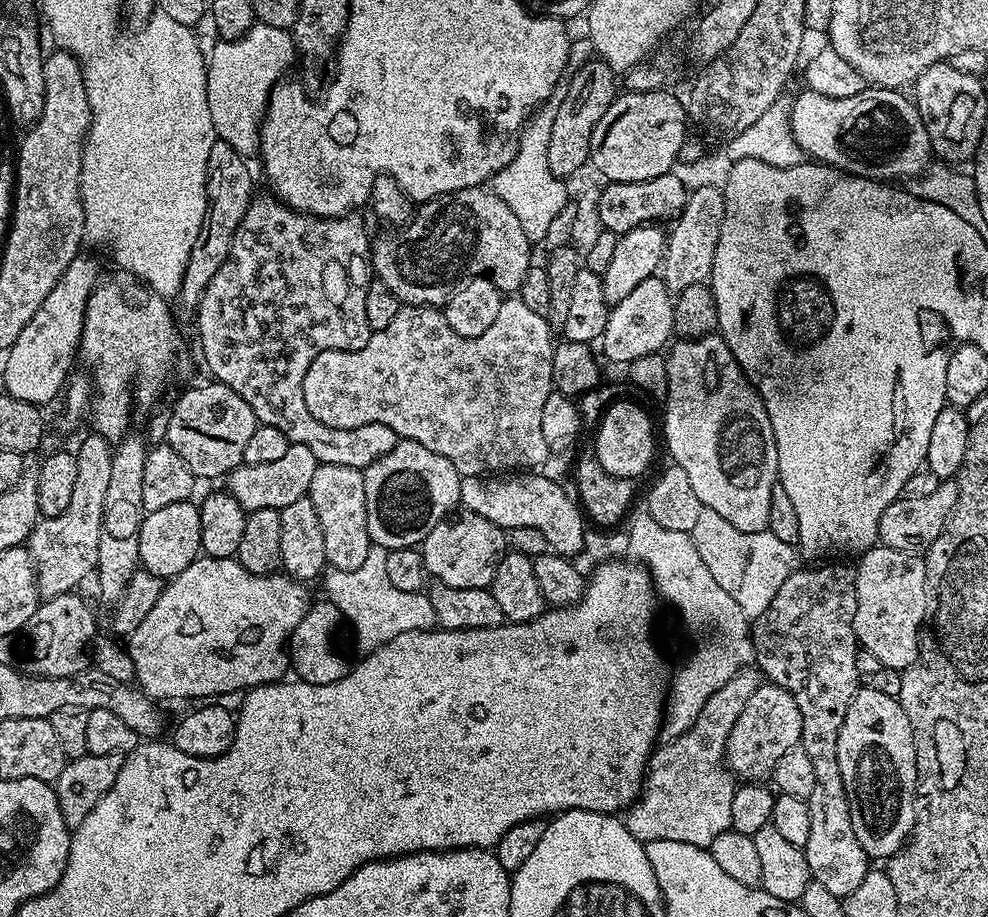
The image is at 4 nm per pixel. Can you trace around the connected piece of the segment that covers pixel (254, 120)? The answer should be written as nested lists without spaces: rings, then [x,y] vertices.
[[[259,22],[253,23],[252,28],[242,36],[242,38],[234,40],[220,40],[216,42],[216,46],[212,52],[209,51],[207,59],[207,106],[210,107],[210,118],[214,123],[215,132],[217,137],[227,142],[228,145],[233,146],[238,150],[240,156],[245,158],[254,158],[259,155],[260,150],[260,126],[263,124],[264,112],[268,108],[269,96],[276,85],[285,77],[284,73],[297,59],[298,53],[296,51],[296,43],[292,37],[291,31],[286,28],[270,26],[269,24],[262,24]]]

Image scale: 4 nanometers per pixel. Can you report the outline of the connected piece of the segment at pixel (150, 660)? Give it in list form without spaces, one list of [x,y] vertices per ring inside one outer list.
[[[201,555],[193,564],[186,566],[186,570],[182,570],[182,574],[171,577],[165,583],[158,602],[154,602],[154,607],[150,609],[150,614],[146,614],[145,620],[138,625],[138,630],[134,630],[131,636],[127,637],[126,649],[134,662],[135,683],[141,692],[145,692],[147,696],[151,696],[157,702],[163,702],[164,699],[200,702],[205,698],[218,698],[223,692],[251,690],[260,684],[274,684],[283,681],[290,672],[290,657],[286,651],[288,637],[292,635],[294,626],[298,626],[298,622],[302,622],[310,603],[310,597],[304,588],[307,587],[301,581],[294,580],[287,574],[255,576],[234,558],[214,558]]]

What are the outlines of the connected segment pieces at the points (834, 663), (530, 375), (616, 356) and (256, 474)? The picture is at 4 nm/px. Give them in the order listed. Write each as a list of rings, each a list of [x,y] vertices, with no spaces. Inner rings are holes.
[[[824,562],[819,566],[797,567],[790,578],[778,586],[778,594],[774,594],[770,606],[766,606],[766,610],[762,610],[762,614],[754,617],[750,624],[752,645],[756,651],[755,667],[760,669],[767,683],[786,690],[790,698],[798,702],[798,714],[802,714],[799,747],[806,750],[814,769],[814,790],[810,790],[807,798],[810,806],[810,839],[803,848],[804,857],[810,866],[812,879],[822,882],[830,894],[841,898],[849,896],[870,870],[870,857],[866,850],[862,850],[862,842],[858,842],[858,834],[854,834],[854,822],[850,822],[846,786],[838,766],[838,734],[842,730],[846,710],[850,710],[850,702],[861,687],[861,661],[858,656],[856,660],[858,641],[854,630],[854,618],[858,610],[856,573],[844,564],[847,563]]]
[[[519,298],[501,299],[498,318],[490,325],[486,334],[478,334],[478,338],[462,338],[462,334],[456,334],[450,328],[450,322],[446,322],[443,311],[436,306],[401,306],[398,314],[394,314],[394,322],[386,326],[386,330],[373,332],[370,342],[362,346],[362,350],[343,352],[335,348],[326,350],[310,362],[310,370],[306,370],[304,379],[304,397],[306,406],[318,422],[322,422],[331,428],[357,428],[367,424],[381,424],[390,426],[390,430],[399,439],[413,440],[428,450],[434,450],[436,454],[442,454],[454,462],[454,470],[460,472],[461,477],[487,476],[489,474],[504,474],[509,470],[536,470],[544,459],[550,456],[546,446],[546,437],[542,435],[542,406],[546,406],[546,398],[554,391],[552,383],[552,351],[554,339],[552,340],[553,325],[547,319],[534,310],[528,309],[526,302]]]
[[[657,275],[642,282],[622,302],[609,309],[606,329],[600,339],[605,356],[622,365],[632,363],[646,354],[660,352],[673,337],[673,310],[675,303],[664,281]]]
[[[289,443],[286,454],[277,458],[274,462],[262,462],[261,464],[241,464],[226,477],[226,490],[249,513],[263,508],[282,509],[290,506],[290,502],[298,502],[298,498],[307,496],[310,490],[310,482],[314,482],[314,470],[318,467],[318,461],[310,446]]]

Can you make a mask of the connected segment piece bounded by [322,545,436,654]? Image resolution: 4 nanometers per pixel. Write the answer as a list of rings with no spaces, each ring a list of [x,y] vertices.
[[[373,545],[367,552],[365,562],[355,570],[338,570],[329,567],[323,573],[324,588],[327,599],[338,606],[341,617],[352,627],[356,635],[356,644],[361,653],[372,652],[378,646],[390,642],[390,638],[398,638],[398,634],[406,634],[410,630],[429,631],[436,624],[434,606],[424,592],[398,590],[390,582],[386,571],[387,549]]]

